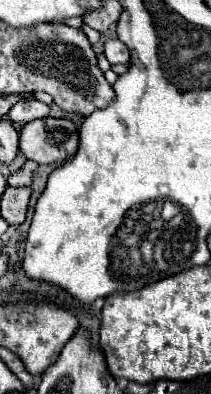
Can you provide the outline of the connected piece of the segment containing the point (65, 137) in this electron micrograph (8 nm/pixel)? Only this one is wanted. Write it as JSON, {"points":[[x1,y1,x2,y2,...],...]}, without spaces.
{"points":[[38,118,22,126,20,152,38,164,70,160,78,150,78,130,72,120]]}

